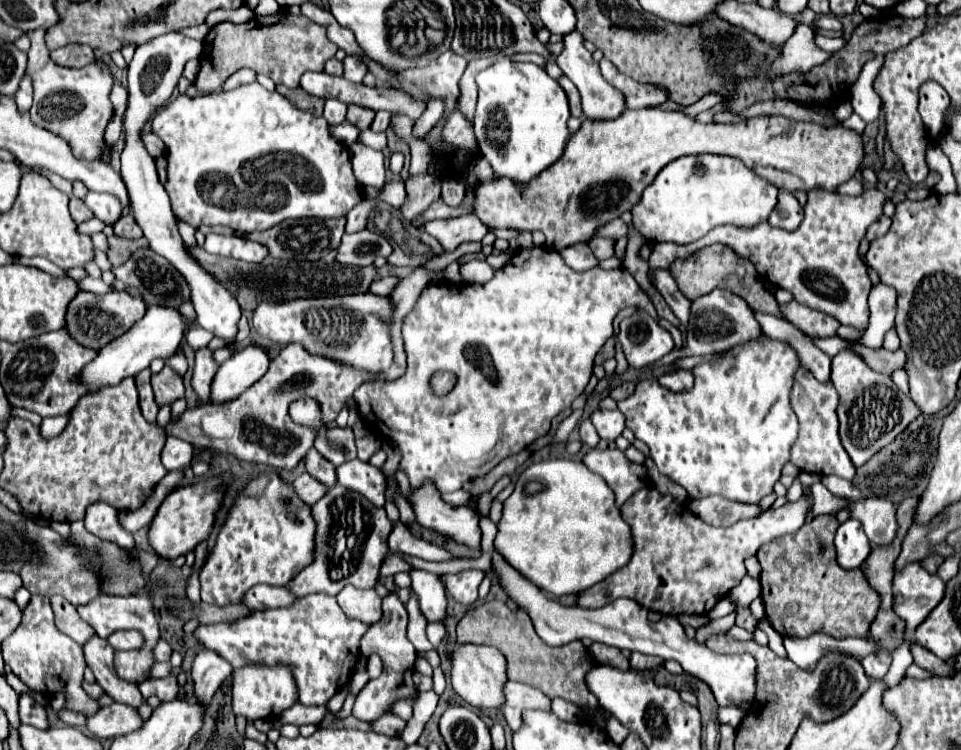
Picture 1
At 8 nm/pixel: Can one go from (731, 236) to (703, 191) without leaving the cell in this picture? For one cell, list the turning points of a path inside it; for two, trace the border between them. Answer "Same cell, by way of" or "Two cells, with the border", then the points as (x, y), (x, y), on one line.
Two cells, with the border (653, 243), (673, 242), (687, 244), (702, 239), (709, 231), (712, 231), (719, 225), (731, 224), (740, 228), (753, 228), (759, 223), (768, 222)

